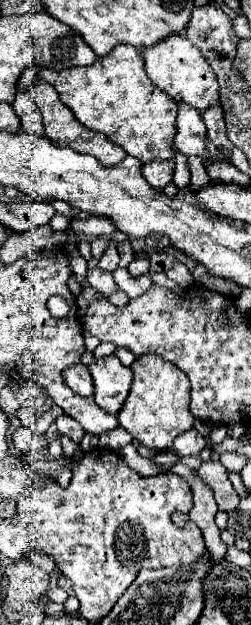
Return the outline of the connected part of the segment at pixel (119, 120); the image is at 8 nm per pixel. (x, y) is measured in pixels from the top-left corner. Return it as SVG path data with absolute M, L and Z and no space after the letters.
M119 44L115 46L105 58L99 58L93 66L75 66L61 72L41 68L39 76L47 80L59 94L59 100L73 112L75 120L81 122L85 128L101 132L109 136L115 144L119 144L127 154L139 158L141 162L153 162L153 160L171 160L175 156L173 152L173 138L175 138L175 118L177 118L177 104L173 98L165 92L161 92L145 74L145 60L143 50L131 46L131 44Z

